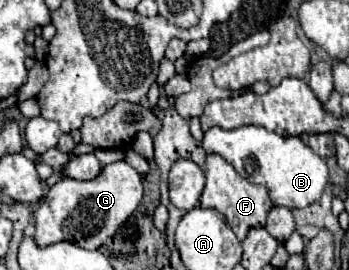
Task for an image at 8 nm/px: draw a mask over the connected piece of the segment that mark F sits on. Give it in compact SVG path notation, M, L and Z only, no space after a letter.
M217 154L207 156L205 176L207 176L207 184L205 184L205 190L199 200L201 208L213 208L213 210L221 212L227 218L229 226L233 228L233 232L237 234L239 240L245 240L245 236L251 228L265 226L265 218L267 218L269 210L273 208L265 186L257 186L257 184L247 182L245 178L239 178L235 168L225 158L221 158Z

